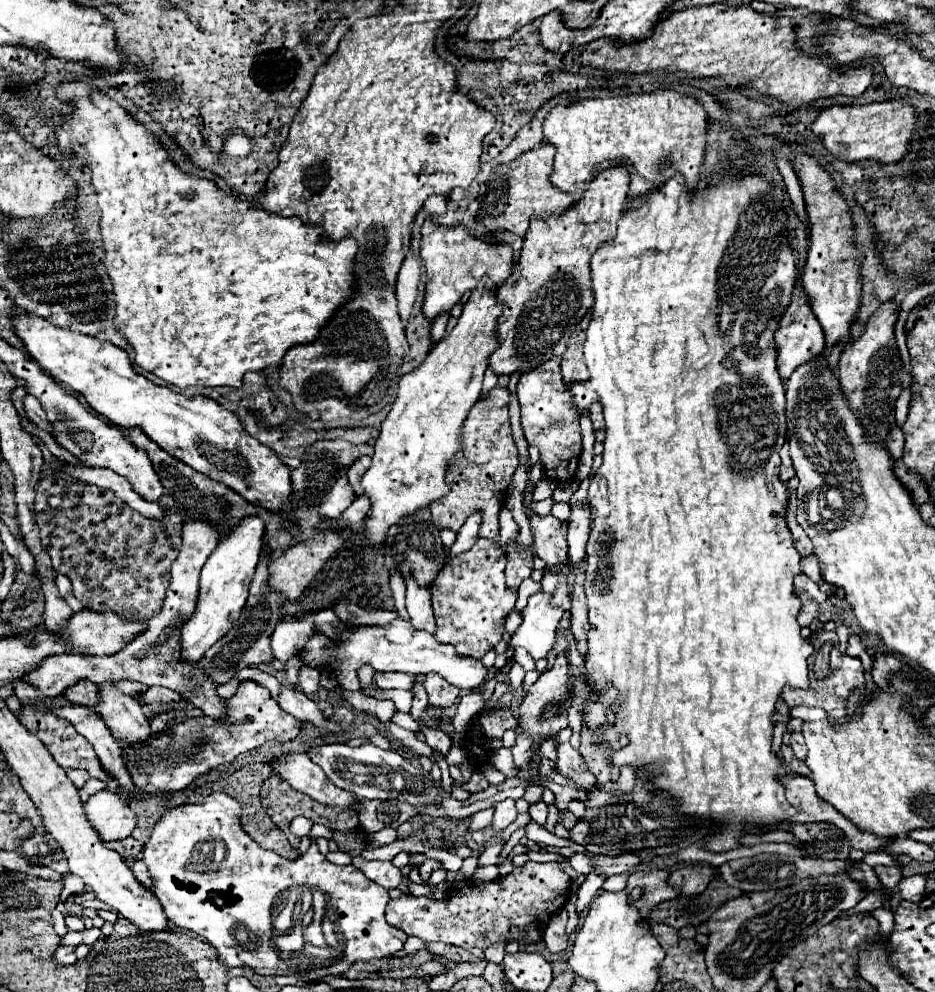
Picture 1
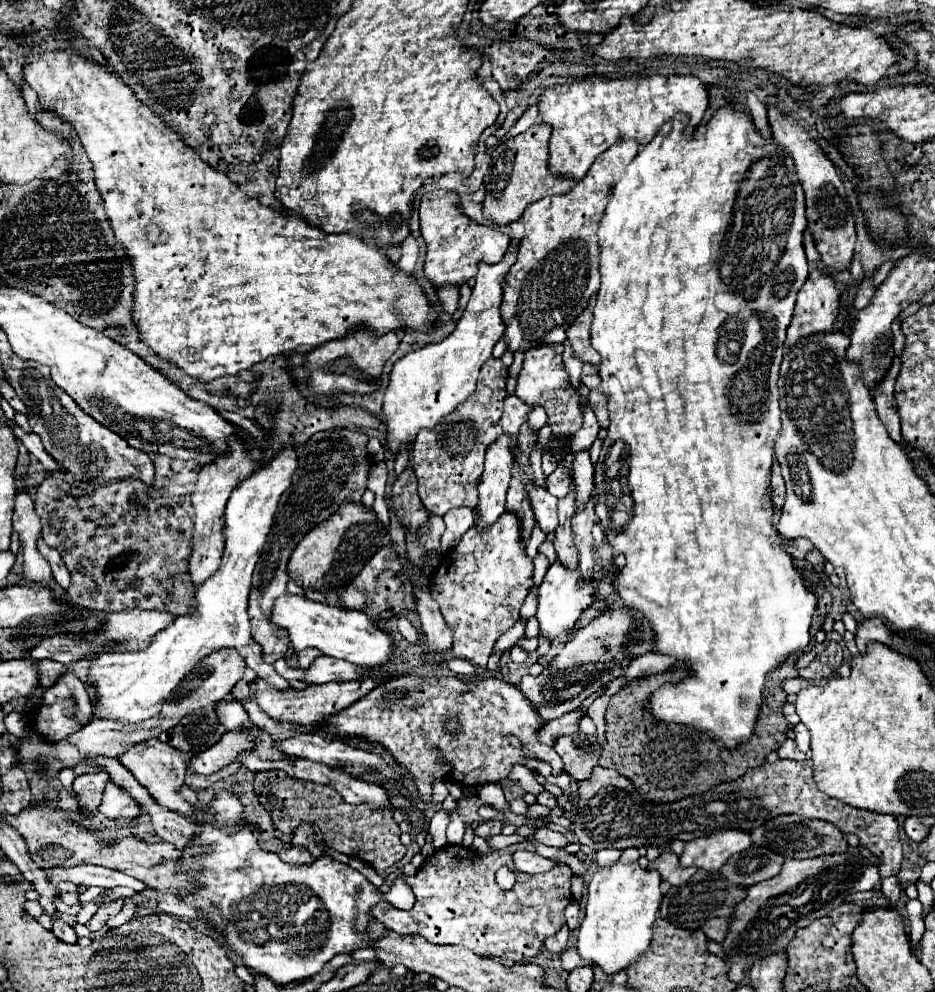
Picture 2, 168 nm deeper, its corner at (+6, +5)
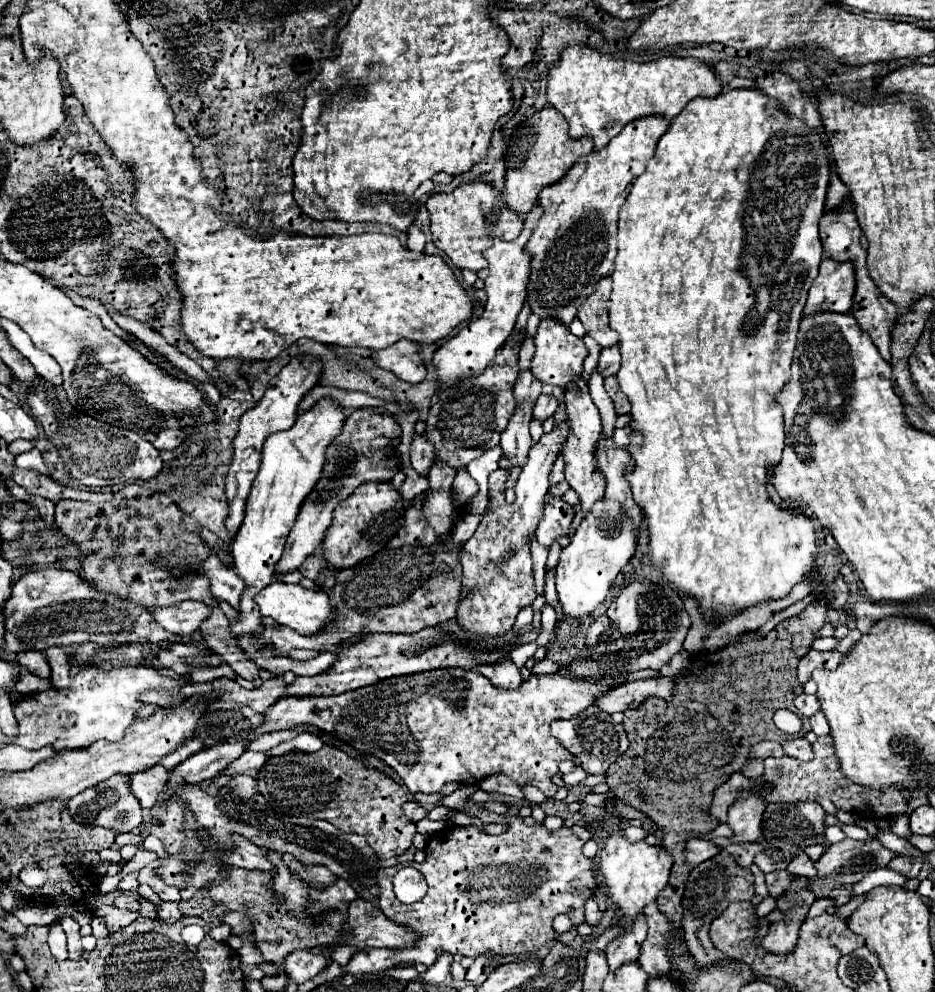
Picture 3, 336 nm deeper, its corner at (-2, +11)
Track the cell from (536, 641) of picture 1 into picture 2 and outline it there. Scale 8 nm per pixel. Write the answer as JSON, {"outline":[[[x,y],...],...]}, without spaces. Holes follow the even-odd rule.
{"outline":[[[554,562],[546,576],[544,576],[544,582],[540,584],[538,588],[538,608],[536,608],[536,620],[540,624],[540,634],[538,638],[544,638],[548,642],[552,642],[554,638],[558,638],[560,634],[564,634],[566,630],[570,630],[578,616],[590,608],[590,604],[594,602],[592,600],[592,594],[594,594],[594,588],[590,584],[582,584],[578,586],[578,578],[580,578],[580,572],[574,570],[574,572],[568,572],[560,562]]]}

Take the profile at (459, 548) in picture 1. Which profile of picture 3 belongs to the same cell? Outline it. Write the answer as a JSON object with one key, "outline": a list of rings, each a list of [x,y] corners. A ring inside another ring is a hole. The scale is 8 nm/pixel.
{"outline":[[[534,400],[520,402],[514,410],[514,416],[510,418],[510,424],[502,432],[500,448],[502,448],[504,458],[512,464],[510,478],[508,478],[506,486],[514,486],[518,472],[520,472],[522,464],[526,462],[528,450],[532,446],[530,432],[528,432],[528,426],[530,426],[530,420],[532,420],[532,410],[534,410]]]}

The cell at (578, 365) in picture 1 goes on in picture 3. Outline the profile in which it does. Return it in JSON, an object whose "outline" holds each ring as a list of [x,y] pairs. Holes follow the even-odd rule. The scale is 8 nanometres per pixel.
{"outline":[[[606,276],[602,280],[598,280],[596,290],[592,296],[588,296],[588,300],[582,302],[582,306],[578,308],[578,318],[582,320],[586,332],[602,346],[614,346],[618,344],[618,334],[610,328],[608,324],[608,310],[606,310],[606,302],[612,290],[612,278]]]}

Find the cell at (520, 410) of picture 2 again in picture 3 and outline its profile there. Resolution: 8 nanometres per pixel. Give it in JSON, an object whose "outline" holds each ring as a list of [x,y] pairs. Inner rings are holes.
{"outline":[[[530,368],[520,370],[518,380],[516,380],[516,386],[514,386],[516,402],[522,402],[522,400],[526,400],[526,398],[536,400],[540,394],[542,394],[542,384],[540,384],[540,380],[530,372]]]}

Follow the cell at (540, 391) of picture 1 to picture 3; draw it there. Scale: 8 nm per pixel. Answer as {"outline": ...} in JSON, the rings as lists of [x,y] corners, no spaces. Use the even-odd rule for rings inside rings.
{"outline":[[[544,318],[538,326],[538,332],[534,336],[536,342],[536,354],[532,358],[532,372],[542,380],[542,384],[552,386],[566,386],[576,372],[582,372],[582,362],[588,356],[588,350],[584,346],[584,340],[574,336],[568,326],[564,326],[558,318]]]}

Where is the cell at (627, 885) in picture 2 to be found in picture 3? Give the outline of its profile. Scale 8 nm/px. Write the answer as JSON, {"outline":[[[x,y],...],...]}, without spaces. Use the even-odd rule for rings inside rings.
{"outline":[[[616,830],[608,836],[604,842],[604,848],[600,850],[600,876],[606,882],[606,894],[614,900],[616,912],[624,912],[622,928],[624,932],[630,932],[634,918],[646,904],[656,900],[656,896],[662,892],[662,888],[668,884],[672,868],[672,856],[662,846],[652,846],[646,840],[640,842],[628,842],[624,838],[622,830]]]}

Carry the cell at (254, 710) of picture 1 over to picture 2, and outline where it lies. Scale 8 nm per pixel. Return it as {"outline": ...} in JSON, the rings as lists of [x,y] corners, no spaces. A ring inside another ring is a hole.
{"outline":[[[374,672],[368,678],[362,678],[358,682],[328,682],[328,684],[320,684],[320,686],[310,686],[304,692],[296,692],[290,690],[290,694],[278,694],[278,690],[274,690],[272,686],[266,686],[266,682],[262,680],[254,680],[256,692],[254,692],[254,700],[258,702],[260,710],[266,712],[270,718],[274,718],[276,722],[294,722],[294,724],[318,724],[324,722],[328,718],[332,718],[334,714],[338,714],[340,710],[348,708],[350,704],[354,704],[356,700],[360,700],[362,696],[366,696],[370,690],[374,690],[378,684],[382,682],[382,676],[378,672]]]}

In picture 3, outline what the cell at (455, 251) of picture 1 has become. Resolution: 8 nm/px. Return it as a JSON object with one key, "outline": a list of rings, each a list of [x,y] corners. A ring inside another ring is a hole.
{"outline":[[[474,180],[474,182],[466,182],[466,184],[460,184],[454,192],[450,194],[434,194],[428,198],[426,202],[426,208],[430,212],[430,232],[434,236],[434,246],[442,252],[446,252],[450,256],[450,260],[458,266],[458,268],[468,268],[468,270],[482,270],[488,266],[488,262],[484,260],[482,252],[486,248],[490,248],[494,244],[496,238],[500,240],[514,240],[518,238],[518,234],[522,232],[522,218],[512,212],[506,204],[506,200],[502,198],[502,194],[490,184],[490,182],[484,182],[484,180]]]}

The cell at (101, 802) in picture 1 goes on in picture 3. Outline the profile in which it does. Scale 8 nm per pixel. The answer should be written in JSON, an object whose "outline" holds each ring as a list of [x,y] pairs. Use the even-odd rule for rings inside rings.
{"outline":[[[158,764],[144,772],[132,774],[130,780],[132,780],[132,792],[140,800],[142,808],[150,810],[158,802],[160,792],[164,792],[164,786],[168,784],[168,770],[162,764]]]}

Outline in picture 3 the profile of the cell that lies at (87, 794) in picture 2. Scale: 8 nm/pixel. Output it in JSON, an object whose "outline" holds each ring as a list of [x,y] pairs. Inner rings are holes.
{"outline":[[[116,774],[108,780],[104,780],[102,784],[88,788],[86,792],[80,792],[78,796],[70,798],[68,800],[68,814],[78,824],[102,826],[102,828],[110,828],[118,834],[132,832],[136,826],[142,824],[142,806],[130,790],[130,776],[122,776],[122,774]]]}

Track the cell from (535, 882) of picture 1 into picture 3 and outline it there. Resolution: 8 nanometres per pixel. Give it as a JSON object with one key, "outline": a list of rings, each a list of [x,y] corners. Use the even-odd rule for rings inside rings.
{"outline":[[[462,784],[454,794],[446,796],[440,800],[442,806],[450,810],[464,812],[472,818],[502,818],[510,826],[508,832],[500,836],[490,836],[484,834],[478,826],[446,826],[440,832],[434,832],[428,842],[432,842],[432,850],[426,848],[426,860],[424,862],[404,862],[400,866],[412,866],[420,870],[426,876],[428,882],[428,894],[414,902],[414,904],[402,904],[394,892],[392,892],[392,876],[398,872],[400,866],[392,868],[382,868],[378,874],[378,882],[382,888],[380,896],[380,910],[396,924],[412,928],[420,940],[412,948],[400,948],[400,950],[390,950],[390,948],[364,948],[362,952],[356,952],[352,960],[348,962],[348,972],[354,976],[364,976],[364,974],[374,974],[380,970],[388,970],[400,964],[426,964],[432,966],[436,956],[440,952],[450,952],[450,954],[462,954],[476,958],[484,952],[490,952],[490,960],[494,956],[506,956],[506,954],[516,954],[516,956],[526,956],[538,952],[544,944],[550,944],[554,940],[560,940],[564,944],[572,942],[578,936],[578,926],[584,922],[584,904],[588,898],[592,898],[598,890],[598,882],[594,876],[594,864],[590,858],[582,854],[584,842],[568,828],[562,826],[558,830],[548,830],[546,826],[526,826],[522,822],[522,816],[496,816],[490,810],[482,808],[482,804],[474,804],[470,796],[478,790],[478,786],[466,786]],[[558,914],[566,914],[574,928],[566,934],[556,934],[552,928],[552,920]]]}

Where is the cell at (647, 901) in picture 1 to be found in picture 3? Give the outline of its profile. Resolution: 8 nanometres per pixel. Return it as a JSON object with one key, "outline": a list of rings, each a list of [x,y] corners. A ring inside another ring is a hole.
{"outline":[[[692,838],[692,840],[686,842],[686,860],[692,868],[698,866],[700,862],[704,862],[704,860],[710,860],[718,852],[720,852],[720,848],[714,842],[708,842],[708,840]]]}

